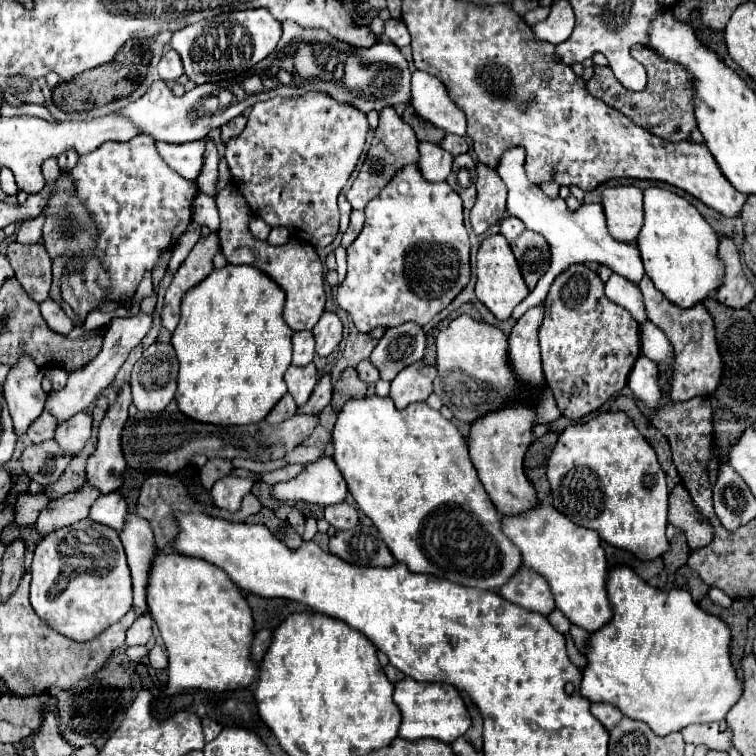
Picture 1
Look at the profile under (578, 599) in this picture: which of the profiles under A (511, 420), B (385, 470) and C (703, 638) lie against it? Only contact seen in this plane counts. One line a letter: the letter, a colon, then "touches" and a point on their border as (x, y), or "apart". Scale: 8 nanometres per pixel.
A: touches (521, 513)
B: touches (511, 541)
C: touches (609, 602)

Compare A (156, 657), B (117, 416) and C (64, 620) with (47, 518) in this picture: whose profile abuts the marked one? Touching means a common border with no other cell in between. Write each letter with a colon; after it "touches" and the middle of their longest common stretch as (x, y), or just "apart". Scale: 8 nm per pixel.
A: apart
B: touches (94, 485)
C: touches (66, 526)

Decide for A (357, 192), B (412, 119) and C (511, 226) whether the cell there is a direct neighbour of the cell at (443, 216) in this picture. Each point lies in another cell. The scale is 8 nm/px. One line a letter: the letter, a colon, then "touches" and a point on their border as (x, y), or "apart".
A: touches (388, 182)
B: apart
C: apart

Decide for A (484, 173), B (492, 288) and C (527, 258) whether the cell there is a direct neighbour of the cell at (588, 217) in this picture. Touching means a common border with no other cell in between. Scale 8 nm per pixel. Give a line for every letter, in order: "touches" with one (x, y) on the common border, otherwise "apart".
A: touches (503, 184)
B: touches (520, 303)
C: touches (549, 250)

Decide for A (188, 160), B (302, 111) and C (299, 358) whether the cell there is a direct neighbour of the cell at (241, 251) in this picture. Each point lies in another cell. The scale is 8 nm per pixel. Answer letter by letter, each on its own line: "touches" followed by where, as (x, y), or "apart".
A: apart
B: touches (243, 196)
C: touches (302, 330)

